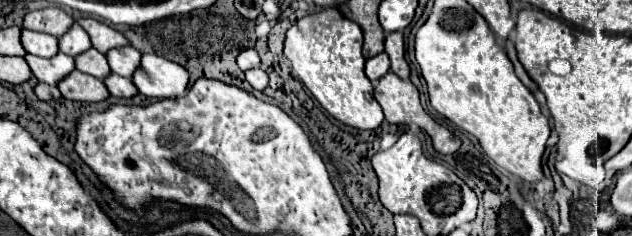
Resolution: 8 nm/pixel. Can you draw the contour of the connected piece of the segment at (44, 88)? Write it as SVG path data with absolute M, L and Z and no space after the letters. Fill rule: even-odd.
M37 84L35 86L35 94L37 94L39 100L47 100L47 102L61 98L59 88L57 86L49 86L49 84Z

